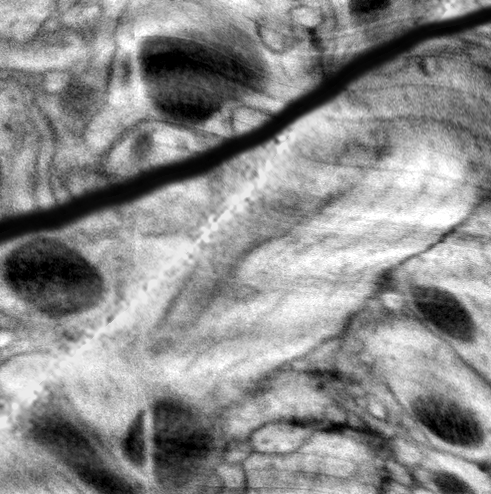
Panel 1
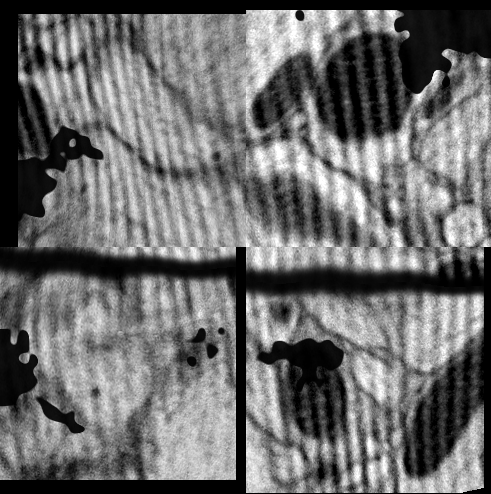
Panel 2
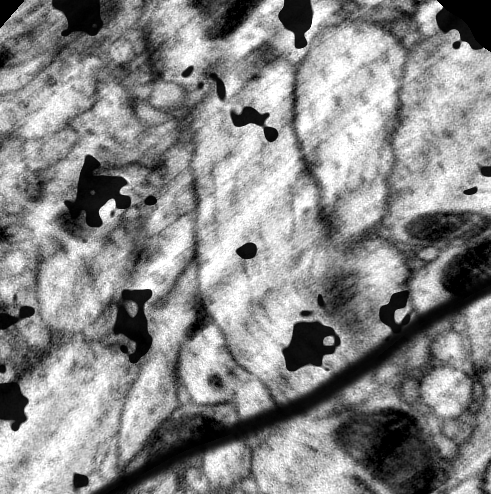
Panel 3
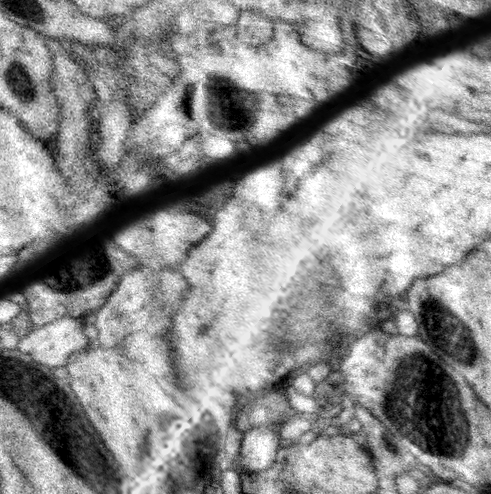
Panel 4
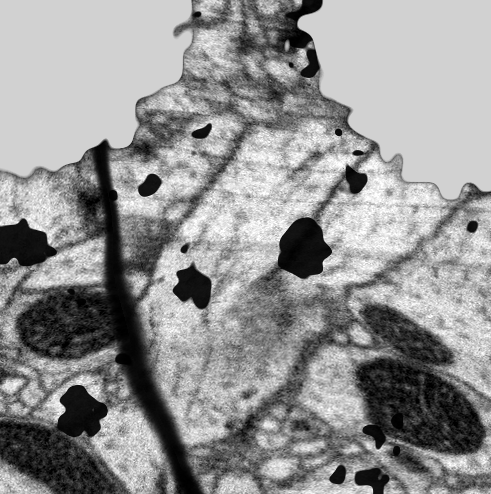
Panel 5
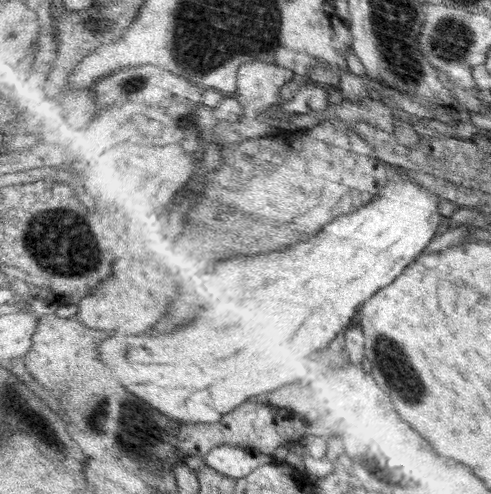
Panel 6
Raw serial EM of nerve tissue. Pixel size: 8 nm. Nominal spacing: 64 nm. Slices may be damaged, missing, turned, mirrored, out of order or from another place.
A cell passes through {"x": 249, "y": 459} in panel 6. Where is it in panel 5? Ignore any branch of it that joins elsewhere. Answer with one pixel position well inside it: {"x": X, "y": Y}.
{"x": 238, "y": 493}

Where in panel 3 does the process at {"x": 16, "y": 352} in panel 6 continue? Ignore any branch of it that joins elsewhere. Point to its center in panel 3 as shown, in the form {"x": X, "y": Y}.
{"x": 227, "y": 453}

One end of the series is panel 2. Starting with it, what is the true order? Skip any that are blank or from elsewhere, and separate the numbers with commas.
2, 3, 5, 4, 1, 6

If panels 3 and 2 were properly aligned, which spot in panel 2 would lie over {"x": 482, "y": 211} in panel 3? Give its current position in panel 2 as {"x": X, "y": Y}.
{"x": 289, "y": 55}

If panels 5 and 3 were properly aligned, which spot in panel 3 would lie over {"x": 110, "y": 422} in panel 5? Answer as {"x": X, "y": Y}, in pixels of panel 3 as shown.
{"x": 265, "y": 461}

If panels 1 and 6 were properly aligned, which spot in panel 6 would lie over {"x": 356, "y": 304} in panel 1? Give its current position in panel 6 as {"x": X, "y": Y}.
{"x": 320, "y": 339}

